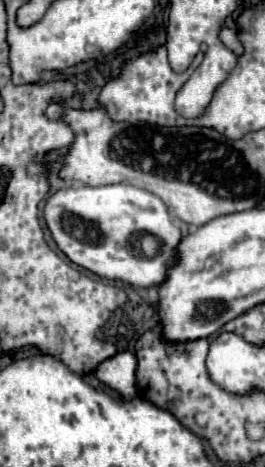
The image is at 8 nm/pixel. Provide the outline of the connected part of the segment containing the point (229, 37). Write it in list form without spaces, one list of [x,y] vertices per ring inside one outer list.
[[[224,28],[222,32],[220,32],[220,40],[236,54],[236,56],[242,56],[242,52],[244,52],[244,48],[242,48],[242,42],[238,40],[238,36],[236,36],[236,32],[234,30],[230,30],[230,28]]]

